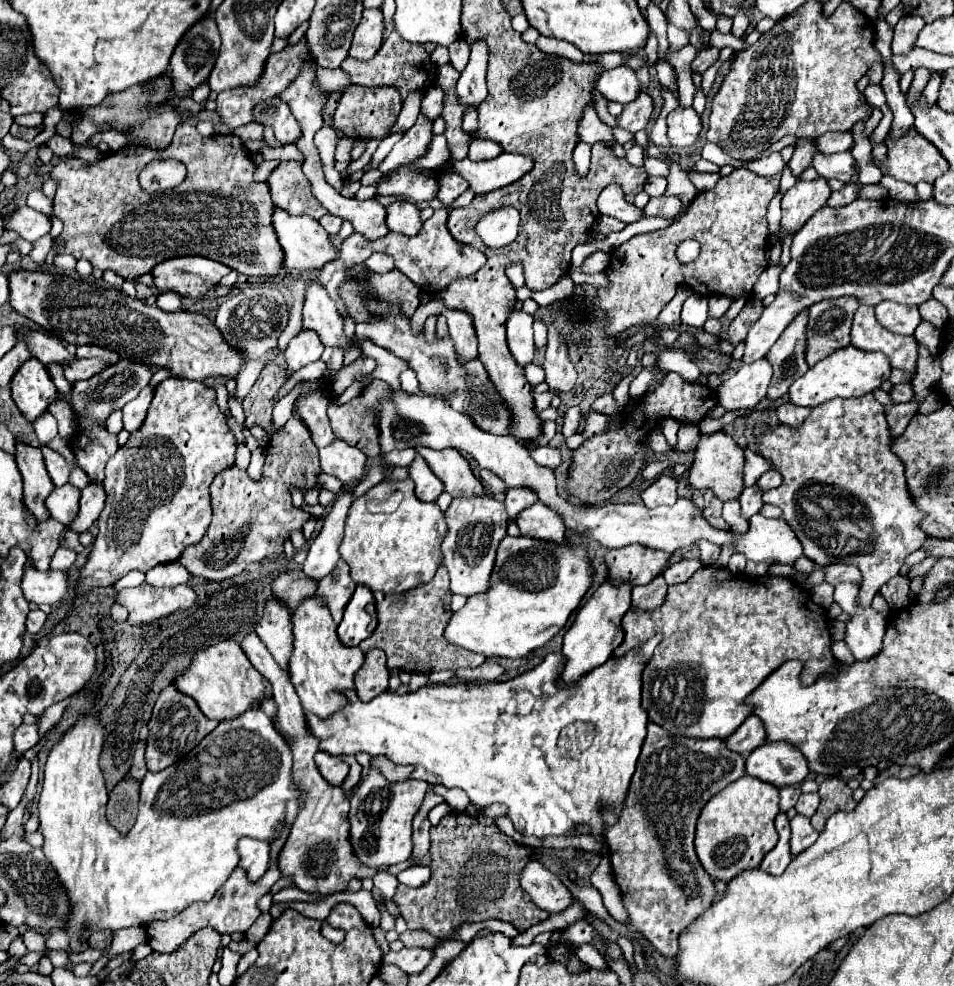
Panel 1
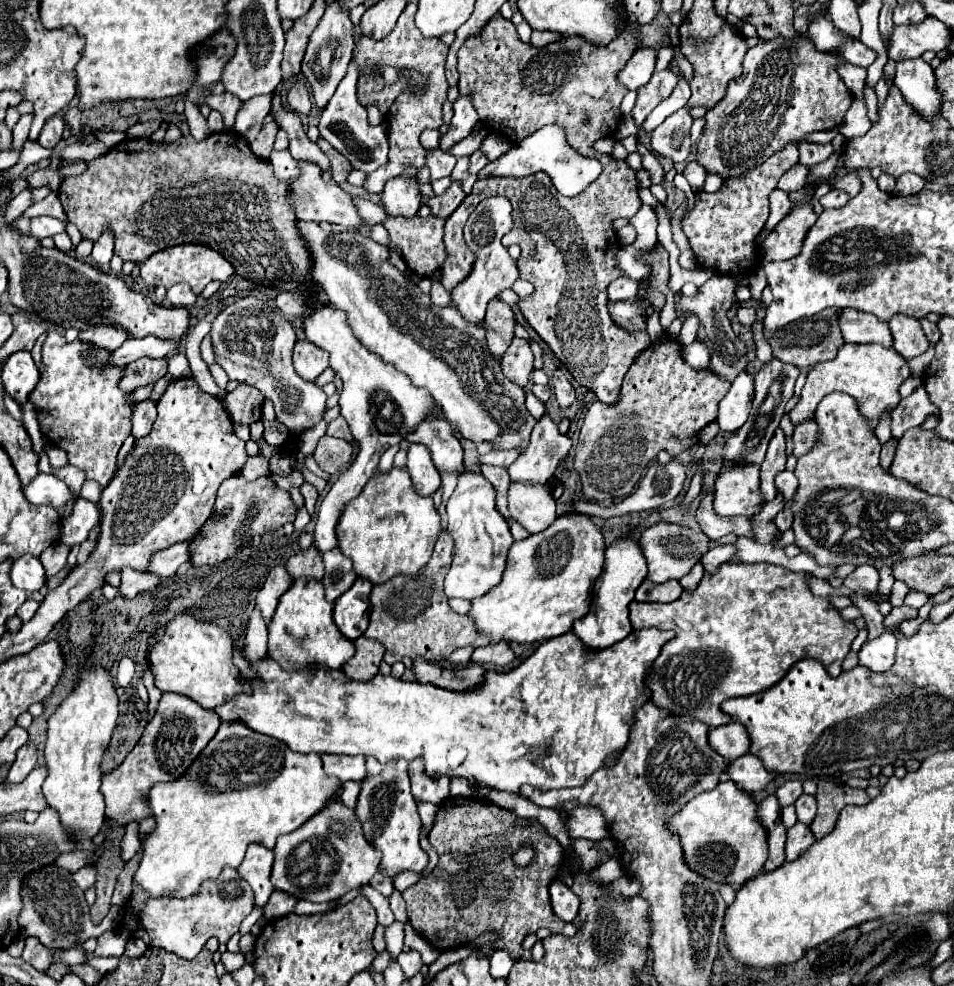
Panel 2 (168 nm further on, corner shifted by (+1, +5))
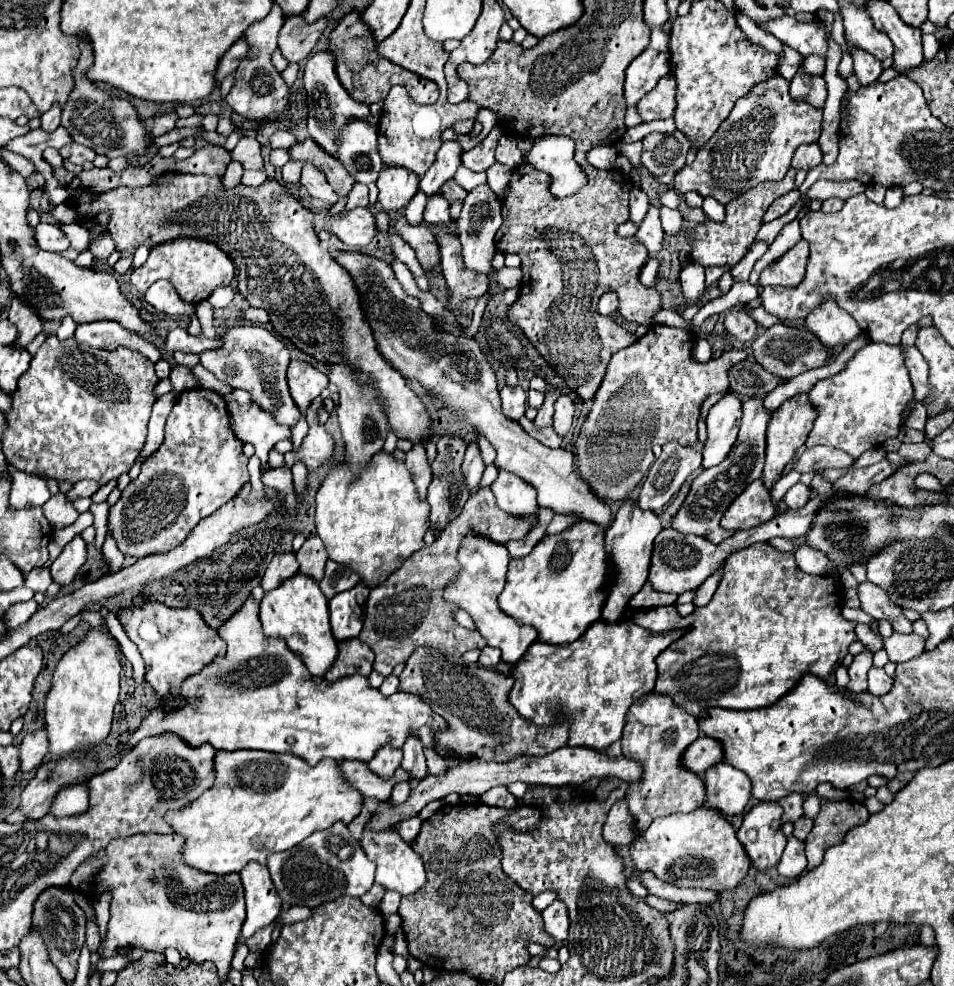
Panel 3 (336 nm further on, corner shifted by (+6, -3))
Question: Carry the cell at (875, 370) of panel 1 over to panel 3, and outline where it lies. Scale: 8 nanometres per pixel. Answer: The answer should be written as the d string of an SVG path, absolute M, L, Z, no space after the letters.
M869 342L861 348L847 368L833 378L819 380L809 392L817 410L817 420L805 446L833 446L859 458L865 450L883 446L887 438L895 438L901 430L901 414L913 400L913 386L905 366L903 346Z

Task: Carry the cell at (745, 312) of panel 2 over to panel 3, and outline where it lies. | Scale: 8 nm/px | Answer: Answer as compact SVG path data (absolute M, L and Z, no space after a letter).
M731 310L725 314L725 332L739 342L751 342L757 334L757 324L745 310Z

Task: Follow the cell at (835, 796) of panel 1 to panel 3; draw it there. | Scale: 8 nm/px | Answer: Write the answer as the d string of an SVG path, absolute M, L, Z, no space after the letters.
M849 798L841 802L823 802L821 812L805 840L807 846L807 870L817 868L823 862L823 854L829 846L841 844L845 834L853 826L861 826L869 818L867 808Z

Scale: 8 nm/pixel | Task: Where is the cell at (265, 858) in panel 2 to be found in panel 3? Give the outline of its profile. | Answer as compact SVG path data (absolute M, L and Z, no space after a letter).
M251 862L243 868L241 880L245 886L247 920L243 924L243 938L251 938L263 926L269 926L281 912L281 898L273 890L267 866Z

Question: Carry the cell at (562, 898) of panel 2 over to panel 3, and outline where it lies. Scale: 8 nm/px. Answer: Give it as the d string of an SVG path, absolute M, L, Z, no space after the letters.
M555 900L541 914L545 920L545 932L551 934L555 938L555 942L563 942L567 938L567 930L569 930L569 916L567 916L565 904L561 900Z

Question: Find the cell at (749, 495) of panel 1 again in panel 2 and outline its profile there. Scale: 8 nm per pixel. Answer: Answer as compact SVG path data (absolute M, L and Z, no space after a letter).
M778 428L774 438L770 440L768 444L768 452L766 452L766 458L762 462L762 468L760 468L760 492L762 492L762 498L766 502L774 500L778 490L774 486L774 476L784 468L786 464L786 452L784 452L784 432Z

